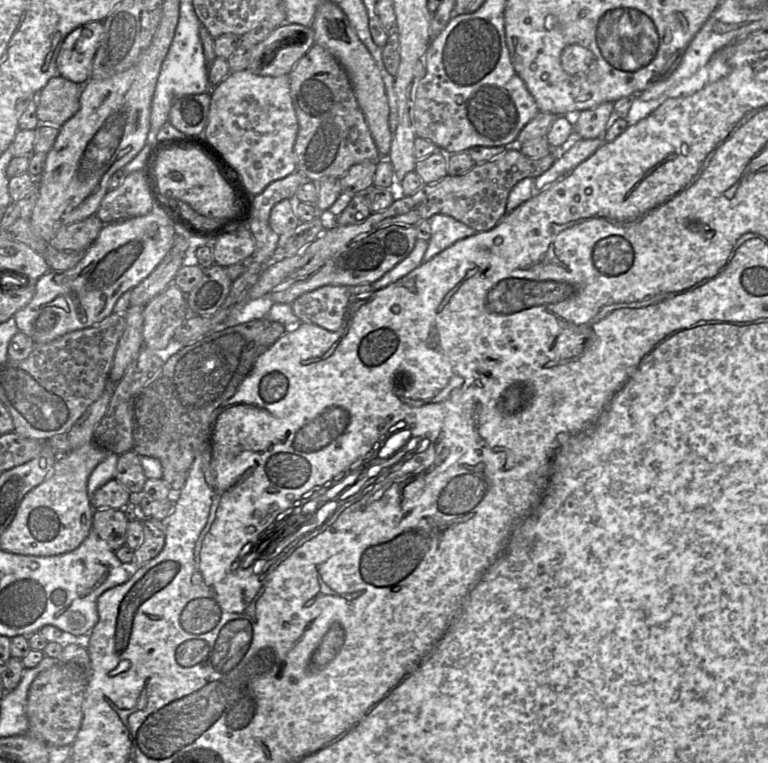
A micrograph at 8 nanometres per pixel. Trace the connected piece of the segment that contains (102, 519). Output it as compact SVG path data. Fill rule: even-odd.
M100 508L93 512L92 530L115 551L126 543L128 522L122 509Z

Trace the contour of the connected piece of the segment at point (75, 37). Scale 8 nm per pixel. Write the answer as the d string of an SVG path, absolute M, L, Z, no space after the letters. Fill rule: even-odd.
M103 21L73 29L64 39L56 59L58 75L84 85L90 79L92 62L103 33Z

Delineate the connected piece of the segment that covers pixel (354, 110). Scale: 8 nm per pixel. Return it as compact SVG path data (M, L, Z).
M314 44L297 62L289 77L298 120L294 145L297 170L309 181L341 178L355 164L379 162L383 158L377 150L347 72L328 50Z

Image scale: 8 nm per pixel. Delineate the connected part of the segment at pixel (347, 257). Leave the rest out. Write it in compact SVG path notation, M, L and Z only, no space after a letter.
M392 225L377 230L352 243L341 253L335 254L314 273L292 284L280 287L278 290L272 290L269 295L274 303L291 304L302 294L322 286L337 285L351 287L361 283L373 283L404 260L413 250L417 240L417 228L415 226Z

